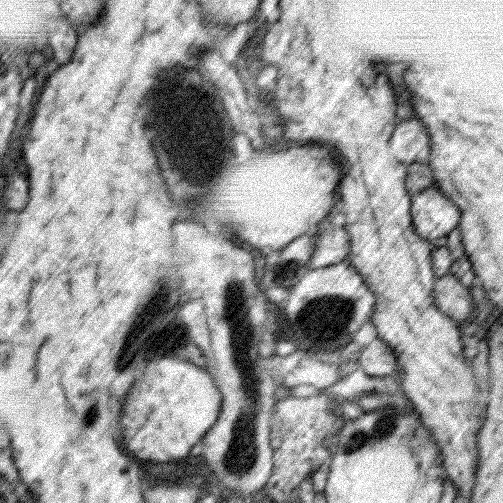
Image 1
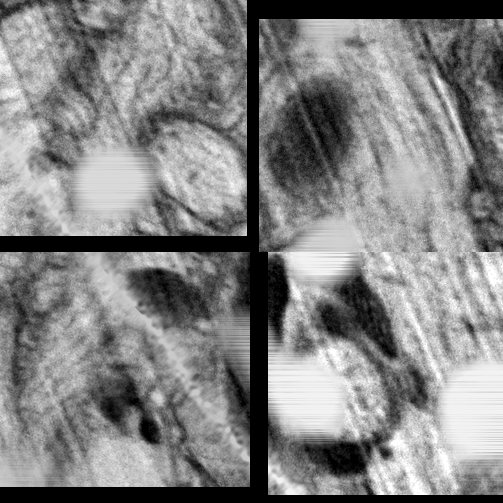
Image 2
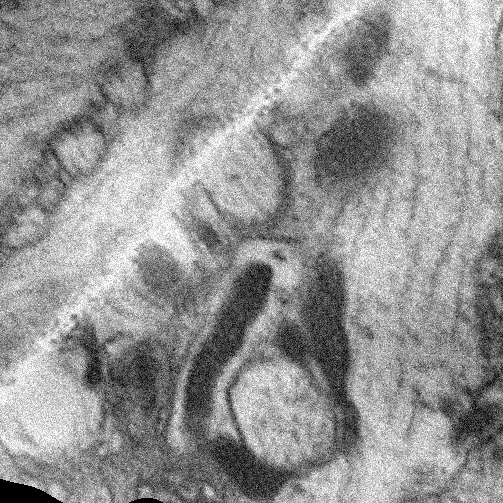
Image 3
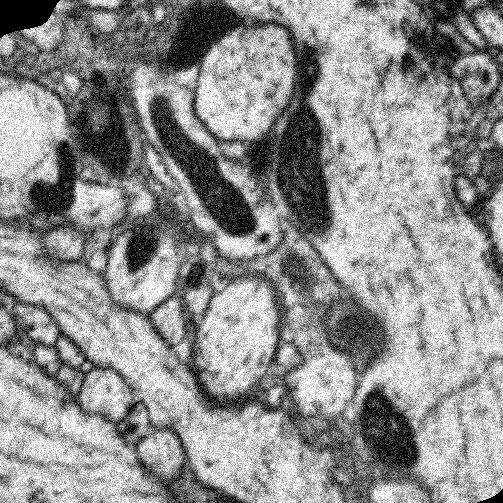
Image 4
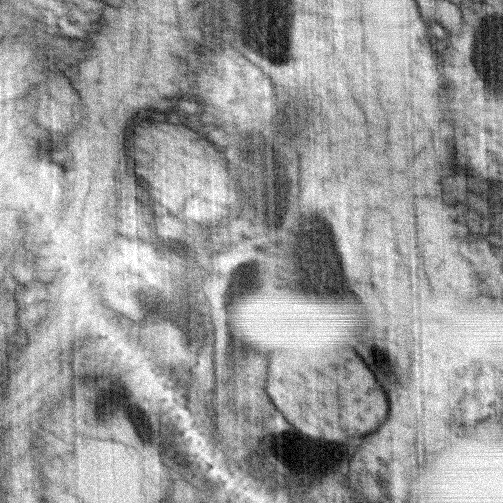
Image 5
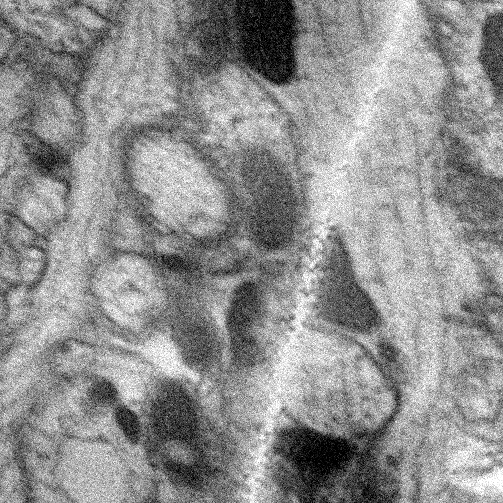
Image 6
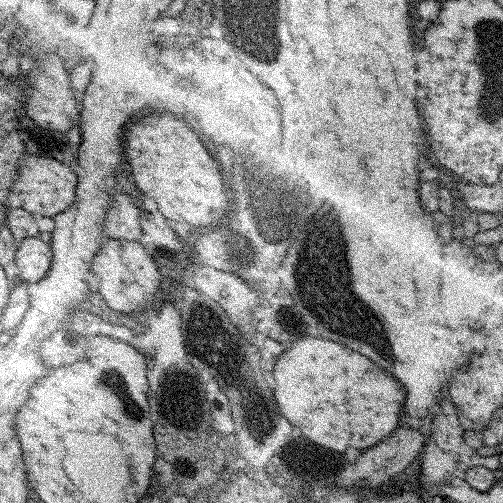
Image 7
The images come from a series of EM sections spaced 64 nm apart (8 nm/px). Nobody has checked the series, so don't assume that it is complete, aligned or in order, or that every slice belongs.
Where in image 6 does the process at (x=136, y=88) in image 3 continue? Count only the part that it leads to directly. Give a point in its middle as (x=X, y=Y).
(x=58, y=121)

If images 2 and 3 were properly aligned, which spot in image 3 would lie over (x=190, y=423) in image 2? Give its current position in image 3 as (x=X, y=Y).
(x=132, y=387)

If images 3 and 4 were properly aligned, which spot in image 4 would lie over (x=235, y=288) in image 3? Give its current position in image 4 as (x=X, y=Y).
(x=218, y=212)

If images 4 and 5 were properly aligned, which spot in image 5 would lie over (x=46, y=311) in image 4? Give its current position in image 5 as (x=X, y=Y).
(x=53, y=311)

